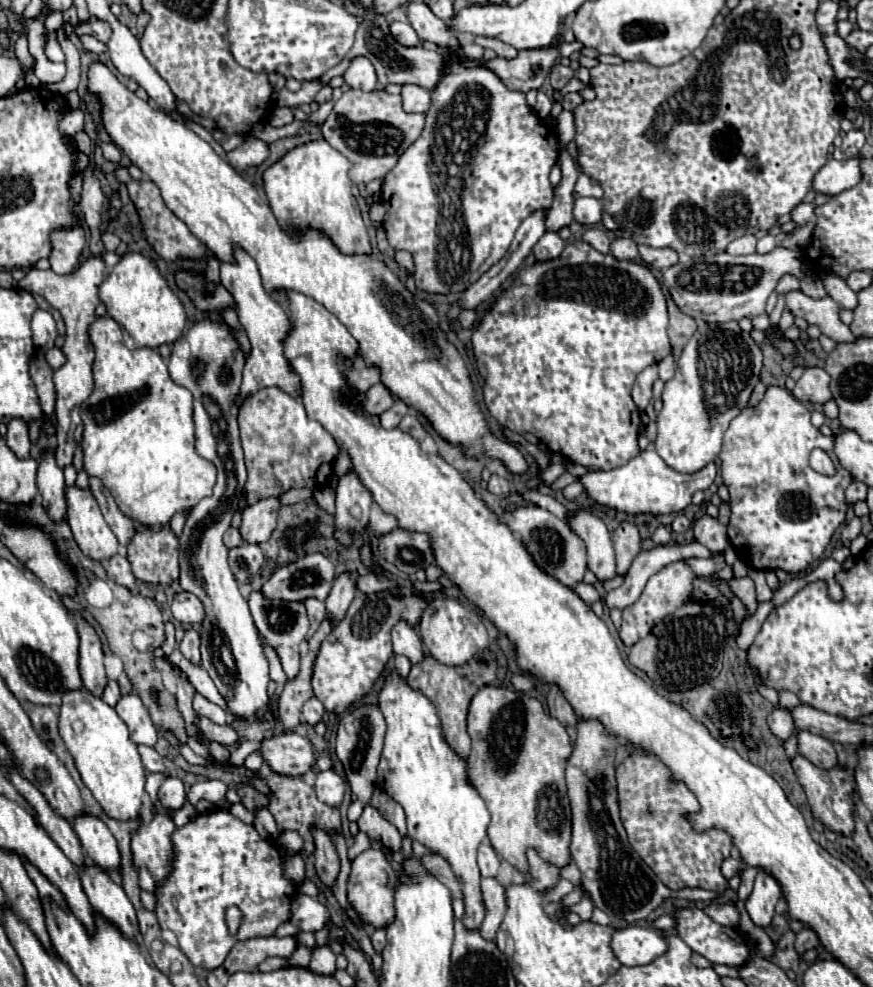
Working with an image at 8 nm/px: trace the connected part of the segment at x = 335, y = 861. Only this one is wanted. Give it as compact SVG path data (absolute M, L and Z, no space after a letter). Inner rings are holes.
M311 828L311 834L315 838L315 870L323 886L331 888L339 874L339 856L335 844L329 838L329 834L321 828Z

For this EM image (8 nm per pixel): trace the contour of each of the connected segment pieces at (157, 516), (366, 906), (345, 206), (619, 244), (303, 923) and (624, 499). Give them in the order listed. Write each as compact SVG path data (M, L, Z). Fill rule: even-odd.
M103 316L97 318L91 326L89 326L89 340L93 344L95 350L95 362L93 362L93 378L95 378L95 388L93 394L89 396L89 400L85 400L85 404L81 404L81 420L83 420L83 468L87 472L87 476L95 476L103 482L103 486L111 492L111 496L115 498L119 510L123 516L127 516L129 520L133 520L133 524L137 524L137 528L149 528L149 530L161 530L165 524L169 524L171 516L177 512L185 512L189 514L199 500L203 500L205 496L213 494L213 486L217 480L217 468L213 462L201 458L195 450L195 424L193 424L193 396L187 388L177 386L169 372L167 372L167 364L163 362L163 358L159 356L159 352L155 348L137 348L137 350L129 350L123 344L121 338L121 326L111 318L111 316Z
M373 848L365 850L353 860L351 876L347 884L347 900L363 924L369 924L373 928L387 928L395 920L395 908L393 908L395 878L397 872L391 868L391 864L387 862L381 850L373 850Z
M315 140L289 150L279 162L265 172L265 194L281 228L295 228L293 232L319 230L343 254L371 254L369 234L363 224L355 196L351 194L351 180L347 176L349 160L331 148L325 140Z
M615 238L611 242L611 254L617 260L635 260L637 258L637 244L631 238Z
M297 894L291 902L291 924L297 924L303 932L315 932L325 926L329 920L329 910L311 896Z
M647 448L625 466L607 472L587 472L577 480L583 484L585 494L597 504L615 508L617 512L625 512L629 516L637 516L637 514L681 512L685 506L691 504L691 498L697 490L707 490L713 484L715 472L717 472L715 464L707 464L701 472L695 474L673 472L653 448Z

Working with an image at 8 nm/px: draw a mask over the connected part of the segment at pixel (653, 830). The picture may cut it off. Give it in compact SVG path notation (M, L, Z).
M631 752L631 756L617 766L617 800L621 810L621 822L629 836L629 844L669 890L703 888L703 890L723 892L727 888L727 880L723 878L719 868L721 862L731 854L731 840L721 830L707 830L703 834L693 832L685 814L687 810L699 808L697 798L685 788L685 784L671 782L671 772L665 768L665 764L661 764L655 756Z

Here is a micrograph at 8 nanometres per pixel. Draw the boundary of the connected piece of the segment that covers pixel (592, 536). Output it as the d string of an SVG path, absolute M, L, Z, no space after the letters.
M575 512L569 520L573 532L581 536L581 540L587 546L587 564L589 570L597 574L597 578L609 580L615 576L615 550L611 542L611 534L603 520L597 516L591 516L589 512Z

